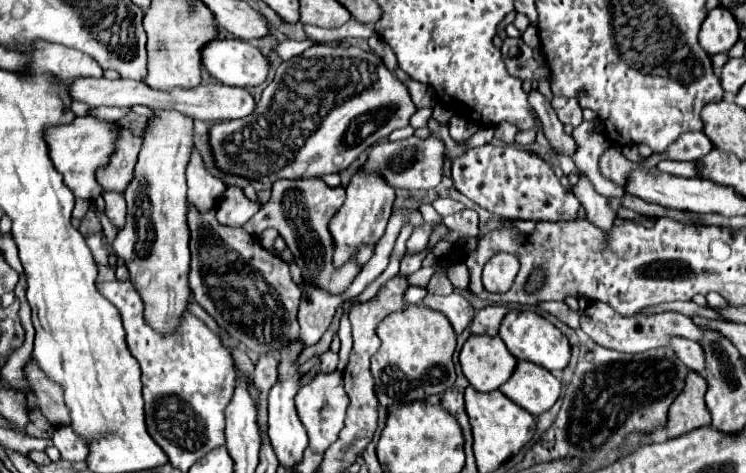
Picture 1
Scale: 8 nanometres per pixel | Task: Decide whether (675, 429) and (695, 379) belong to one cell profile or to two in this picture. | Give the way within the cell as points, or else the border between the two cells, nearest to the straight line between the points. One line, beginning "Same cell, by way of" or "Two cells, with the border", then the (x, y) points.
Same cell, by way of (684, 418)

